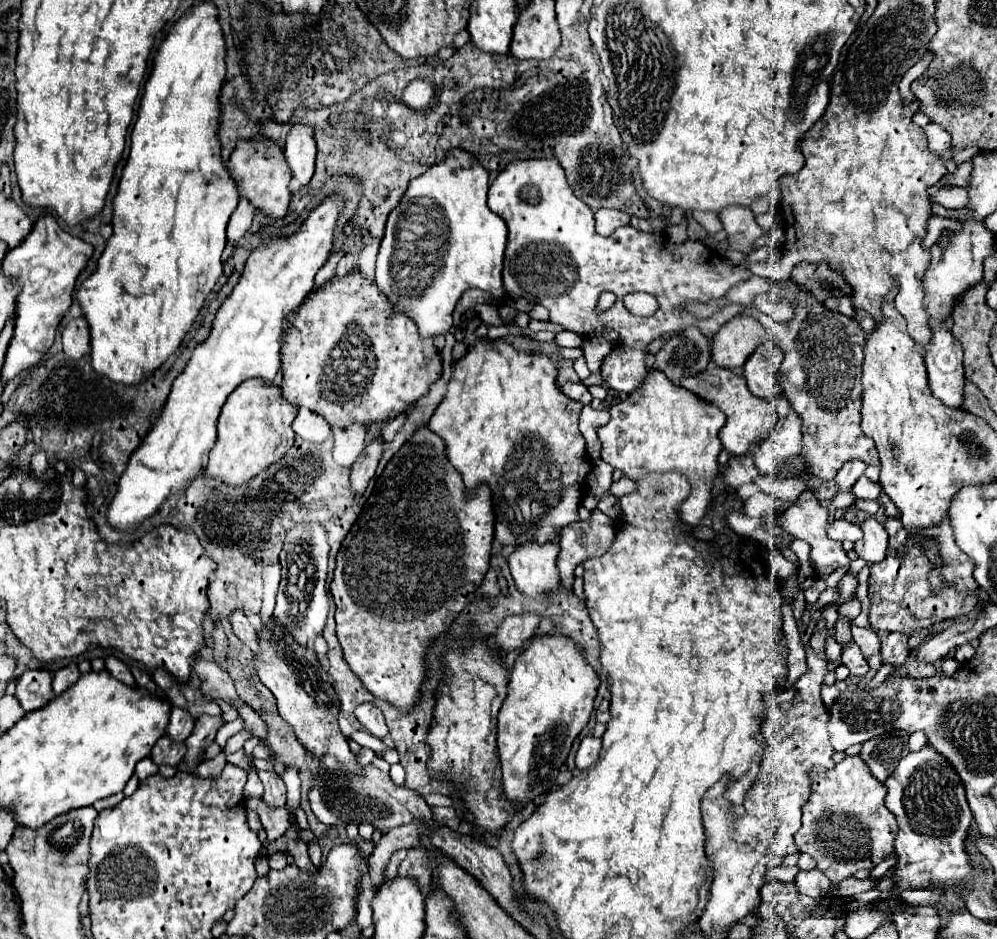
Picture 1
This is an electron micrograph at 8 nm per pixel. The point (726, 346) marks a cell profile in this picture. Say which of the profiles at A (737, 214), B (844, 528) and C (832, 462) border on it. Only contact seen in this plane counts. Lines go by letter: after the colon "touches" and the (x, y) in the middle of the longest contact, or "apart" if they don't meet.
A: apart
B: apart
C: touches (760, 323)

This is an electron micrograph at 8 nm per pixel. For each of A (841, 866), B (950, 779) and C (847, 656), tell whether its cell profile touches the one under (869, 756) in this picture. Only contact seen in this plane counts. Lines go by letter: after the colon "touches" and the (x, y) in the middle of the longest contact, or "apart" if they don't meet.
A: touches (869, 770)
B: touches (895, 767)
C: apart

